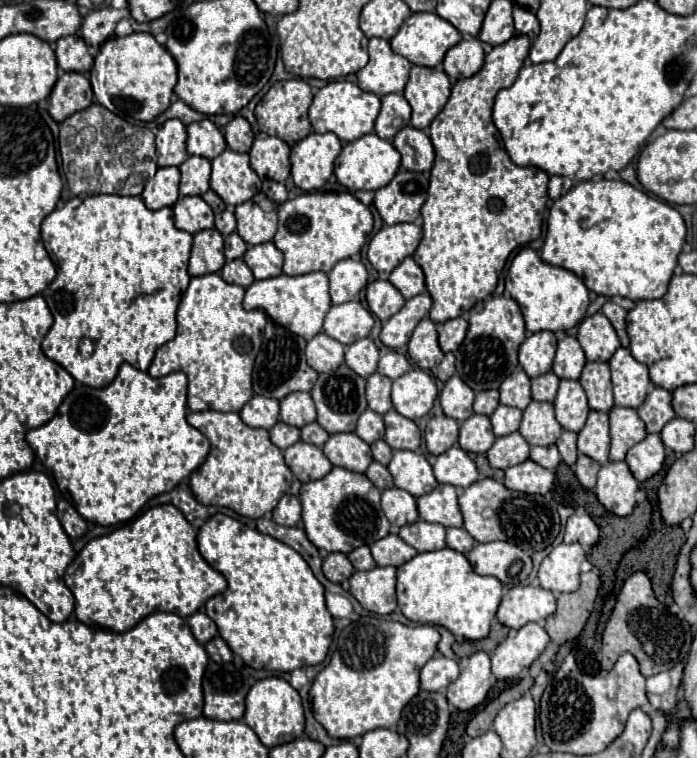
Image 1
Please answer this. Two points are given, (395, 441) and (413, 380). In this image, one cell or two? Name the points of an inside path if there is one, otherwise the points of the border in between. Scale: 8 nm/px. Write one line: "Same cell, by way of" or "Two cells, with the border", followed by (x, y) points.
Two cells, with the border (393, 408), (396, 409), (396, 411), (398, 411), (400, 415), (406, 416), (408, 417), (408, 419), (413, 419), (417, 421)

